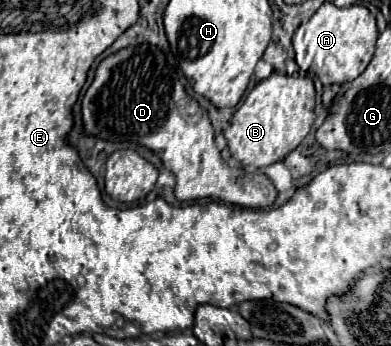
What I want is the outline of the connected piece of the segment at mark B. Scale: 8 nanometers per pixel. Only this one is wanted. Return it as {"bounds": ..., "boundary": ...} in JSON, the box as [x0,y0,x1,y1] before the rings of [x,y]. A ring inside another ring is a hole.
{"bounds":[224,72,316,169],"boundary":[[[304,72],[291,76],[272,73],[268,79],[262,79],[248,93],[246,101],[234,111],[224,129],[224,137],[228,139],[228,149],[232,157],[246,167],[254,165],[256,169],[282,161],[308,135],[316,119],[314,97],[314,83]]]}

